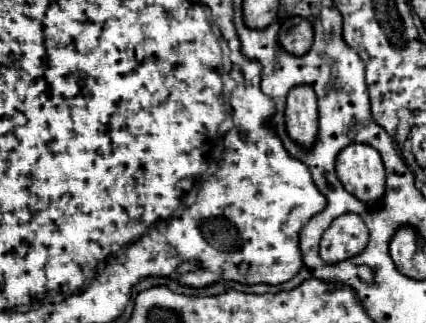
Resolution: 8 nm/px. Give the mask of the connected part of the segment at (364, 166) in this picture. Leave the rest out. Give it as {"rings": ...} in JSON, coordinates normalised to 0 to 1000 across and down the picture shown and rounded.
{"rings":[[[829,440],[791,477],[791,551],[815,594],[862,632],[885,632],[904,594],[904,520],[894,483],[866,446]]]}

